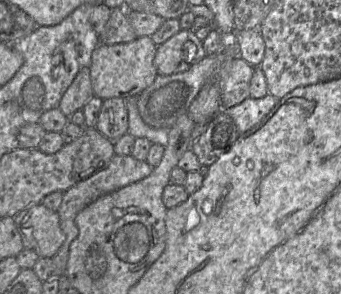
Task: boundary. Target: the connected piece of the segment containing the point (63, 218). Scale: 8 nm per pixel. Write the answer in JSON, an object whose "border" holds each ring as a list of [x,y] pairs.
{"border":[[[115,154],[104,168],[88,178],[79,181],[64,192],[62,202],[57,212],[59,215],[60,227],[65,234],[65,241],[58,252],[52,257],[56,266],[62,270],[64,274],[67,266],[70,244],[78,236],[78,228],[75,223],[77,214],[99,197],[149,176],[152,170],[153,167],[149,165],[146,160],[137,160],[132,155]]]}

